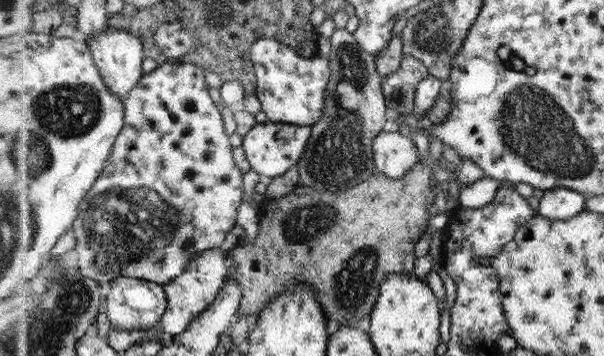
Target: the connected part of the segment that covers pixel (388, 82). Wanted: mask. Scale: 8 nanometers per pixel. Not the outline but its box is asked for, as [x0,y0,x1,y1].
[382,55,429,115]

